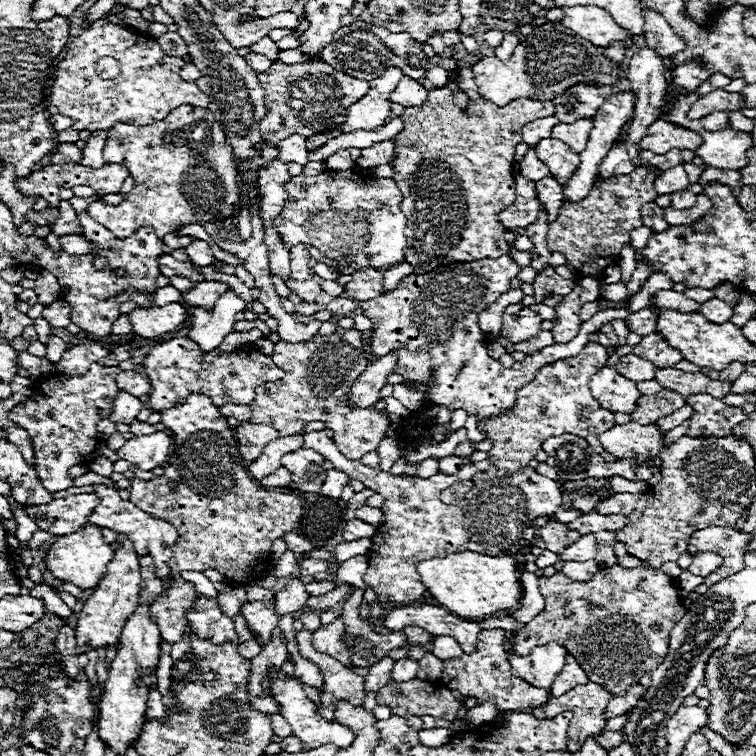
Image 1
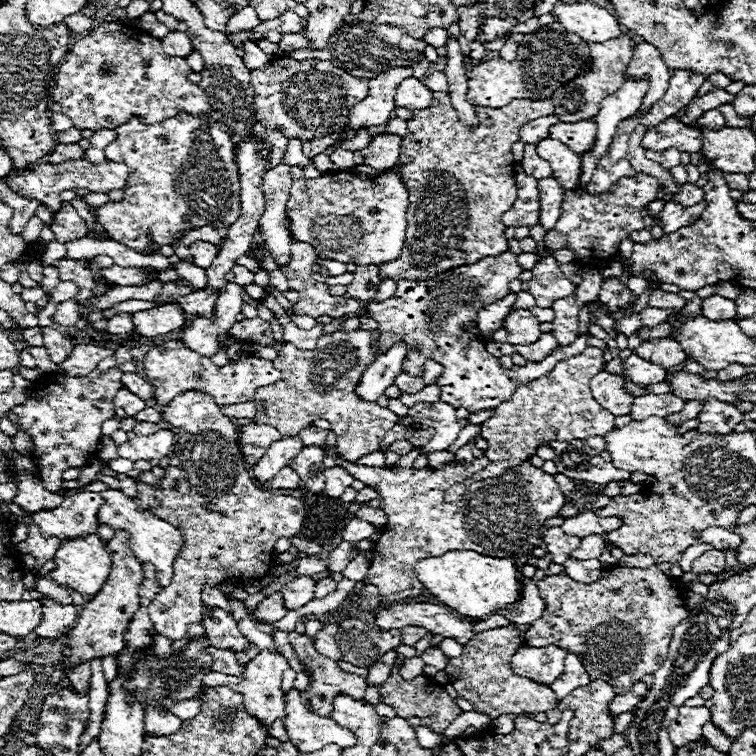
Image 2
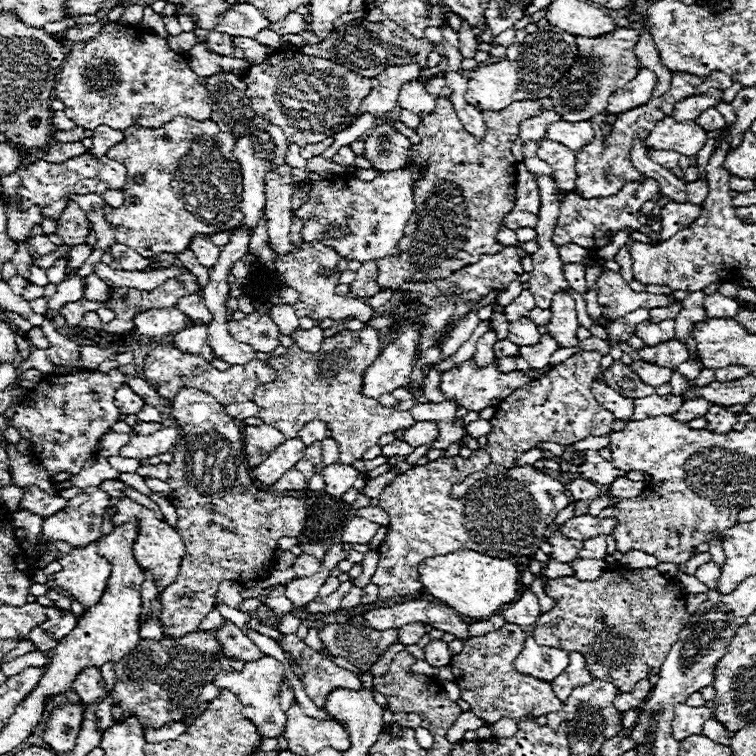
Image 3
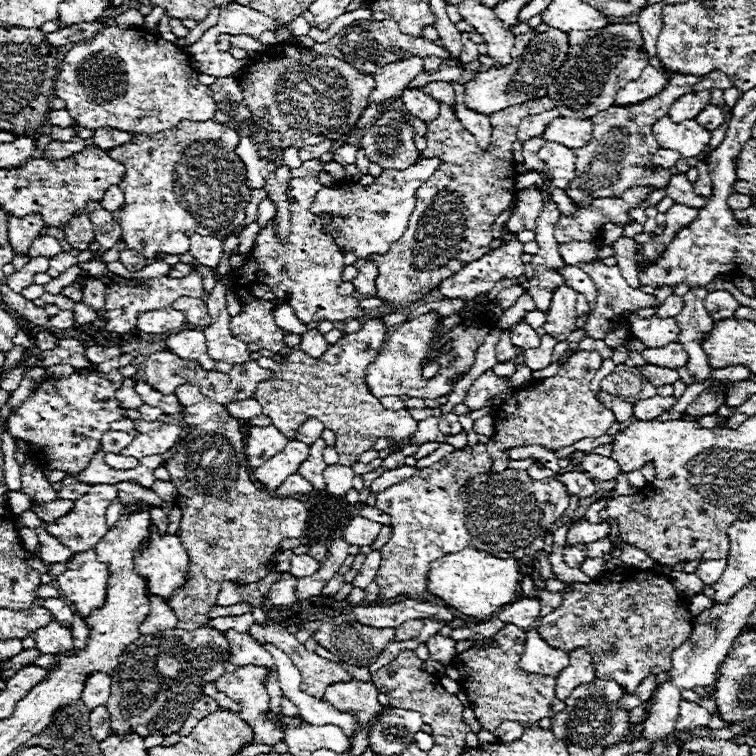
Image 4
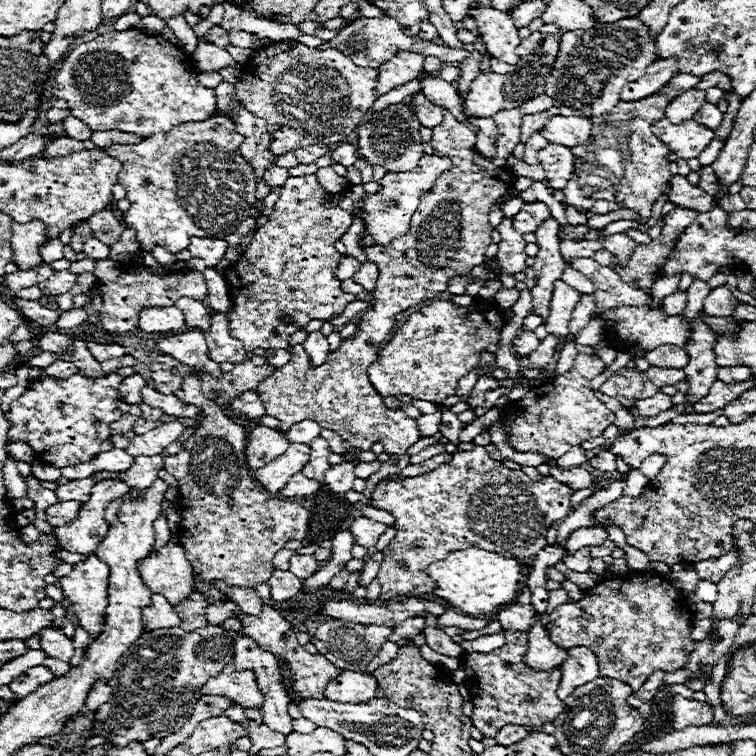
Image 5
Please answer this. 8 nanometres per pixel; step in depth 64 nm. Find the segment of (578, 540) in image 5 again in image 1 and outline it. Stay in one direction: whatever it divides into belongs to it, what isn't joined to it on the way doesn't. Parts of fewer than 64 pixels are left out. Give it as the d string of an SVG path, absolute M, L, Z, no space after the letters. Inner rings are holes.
M590 512L590 514L582 514L578 516L576 520L568 522L568 530L576 530L580 532L580 536L584 534L596 534L596 532L602 532L602 530L620 530L622 526L626 526L626 518L622 518L620 514L610 514L610 516L600 516L596 512Z

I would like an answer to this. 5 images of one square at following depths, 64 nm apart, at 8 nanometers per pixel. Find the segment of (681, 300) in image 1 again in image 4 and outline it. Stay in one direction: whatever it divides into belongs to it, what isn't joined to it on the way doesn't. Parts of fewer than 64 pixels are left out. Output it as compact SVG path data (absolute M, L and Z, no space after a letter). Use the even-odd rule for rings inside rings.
M580 262L578 268L582 268L594 282L594 286L598 288L598 298L596 298L596 306L592 310L592 316L588 318L588 324L584 326L586 338L600 338L604 340L606 334L612 330L612 326L618 320L618 314L622 314L622 310L640 310L640 308L650 308L654 306L654 296L646 294L642 290L636 290L632 286L628 286L628 282L622 278L618 266L604 266L600 262Z

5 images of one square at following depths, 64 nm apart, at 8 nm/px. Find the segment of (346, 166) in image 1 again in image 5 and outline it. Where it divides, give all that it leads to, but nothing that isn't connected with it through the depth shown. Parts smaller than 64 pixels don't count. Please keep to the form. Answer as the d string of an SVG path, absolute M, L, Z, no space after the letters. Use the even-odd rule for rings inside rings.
M340 144L330 152L330 156L342 166L352 166L358 160L358 150L352 144Z

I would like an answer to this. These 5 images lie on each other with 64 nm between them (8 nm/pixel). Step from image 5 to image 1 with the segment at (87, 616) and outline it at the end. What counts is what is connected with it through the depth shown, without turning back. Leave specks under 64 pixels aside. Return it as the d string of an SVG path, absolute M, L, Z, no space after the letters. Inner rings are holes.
M86 526L74 534L68 534L66 538L56 538L54 546L50 548L50 552L46 554L46 566L50 570L50 574L62 582L72 582L82 590L88 588L96 588L98 582L102 580L108 562L112 560L112 550L110 544L104 542L100 528L96 526Z

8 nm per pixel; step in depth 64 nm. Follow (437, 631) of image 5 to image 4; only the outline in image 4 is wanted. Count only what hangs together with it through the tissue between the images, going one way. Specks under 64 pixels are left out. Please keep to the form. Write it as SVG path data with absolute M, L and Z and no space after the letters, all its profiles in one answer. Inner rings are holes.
M442 634L430 636L428 642L426 642L426 646L430 648L430 658L436 660L436 662L442 662L442 664L446 664L446 662L450 662L450 660L454 660L458 656L458 652L456 652L456 640L446 638Z

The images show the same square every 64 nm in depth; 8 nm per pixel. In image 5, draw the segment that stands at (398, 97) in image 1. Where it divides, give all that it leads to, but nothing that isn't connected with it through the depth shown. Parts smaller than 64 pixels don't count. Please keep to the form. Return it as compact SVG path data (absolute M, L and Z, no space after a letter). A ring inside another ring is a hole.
M420 92L412 96L412 104L414 104L414 112L418 114L418 120L424 122L426 128L436 128L438 124L444 122L444 114L440 106L434 106L432 102L428 102Z

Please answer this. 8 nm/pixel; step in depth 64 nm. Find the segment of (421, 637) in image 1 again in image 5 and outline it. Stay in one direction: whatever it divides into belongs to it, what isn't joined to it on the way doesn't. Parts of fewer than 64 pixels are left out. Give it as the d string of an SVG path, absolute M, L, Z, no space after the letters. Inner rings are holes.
M418 616L418 618L406 618L404 622L400 622L400 624L394 626L394 630L392 630L392 634L390 634L388 640L398 642L400 638L414 638L422 630L424 630L424 618L422 616Z

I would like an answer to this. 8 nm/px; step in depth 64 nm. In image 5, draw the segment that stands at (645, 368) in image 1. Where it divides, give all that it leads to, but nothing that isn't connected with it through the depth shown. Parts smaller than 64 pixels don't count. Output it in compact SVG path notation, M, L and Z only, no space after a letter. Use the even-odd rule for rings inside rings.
M652 366L648 372L644 372L644 376L656 384L658 388L662 386L674 386L678 382L682 382L686 378L684 370L678 370L678 368L658 368L658 366Z

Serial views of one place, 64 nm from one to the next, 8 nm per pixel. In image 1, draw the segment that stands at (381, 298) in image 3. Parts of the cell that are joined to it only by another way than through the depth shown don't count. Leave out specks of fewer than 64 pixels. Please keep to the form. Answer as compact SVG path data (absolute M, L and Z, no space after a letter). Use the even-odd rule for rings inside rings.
M402 262L389 267L384 272L383 277L383 292L391 291L396 288L398 282L402 280L404 276L407 276L413 272L412 266L406 262Z

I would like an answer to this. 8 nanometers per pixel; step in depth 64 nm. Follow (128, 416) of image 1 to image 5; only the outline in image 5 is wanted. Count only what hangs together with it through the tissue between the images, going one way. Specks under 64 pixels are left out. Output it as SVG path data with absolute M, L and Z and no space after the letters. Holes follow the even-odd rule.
M134 374L134 376L128 376L122 380L122 386L120 386L120 396L128 402L128 404L140 404L142 402L142 388L148 386L148 382L140 376L140 374Z

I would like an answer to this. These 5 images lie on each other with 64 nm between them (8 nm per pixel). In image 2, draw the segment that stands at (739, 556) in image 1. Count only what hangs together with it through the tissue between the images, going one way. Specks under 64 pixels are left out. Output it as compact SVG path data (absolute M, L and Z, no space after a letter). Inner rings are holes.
M708 528L700 534L700 542L706 542L716 550L724 550L726 546L730 546L730 548L738 546L740 538L738 538L738 534L728 532L726 528Z

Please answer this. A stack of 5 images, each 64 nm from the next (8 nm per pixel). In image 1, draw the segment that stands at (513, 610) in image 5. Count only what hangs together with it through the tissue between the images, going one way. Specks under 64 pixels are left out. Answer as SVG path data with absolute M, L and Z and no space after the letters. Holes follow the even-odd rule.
M522 572L522 602L510 616L516 618L516 622L526 624L534 620L542 610L544 610L544 598L538 588L538 576L532 572Z

